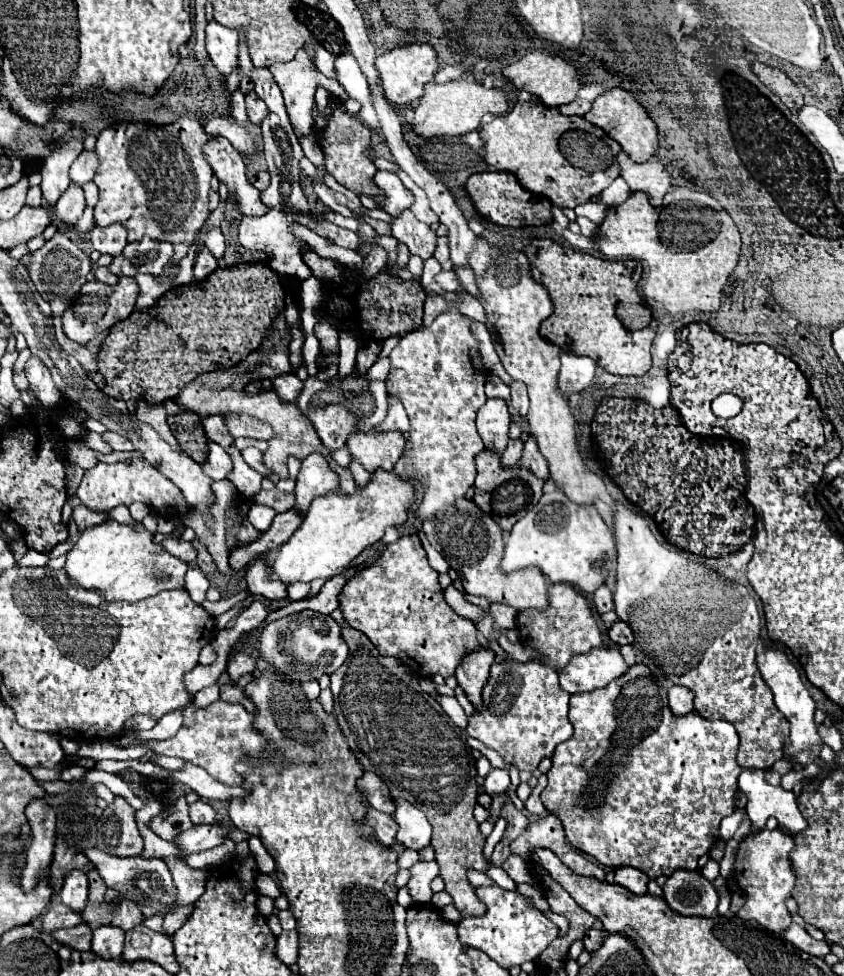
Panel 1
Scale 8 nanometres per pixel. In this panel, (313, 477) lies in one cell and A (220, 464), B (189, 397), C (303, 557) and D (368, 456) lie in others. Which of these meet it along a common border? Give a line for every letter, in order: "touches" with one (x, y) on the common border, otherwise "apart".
A: apart
B: touches (328, 464)
C: touches (316, 497)
D: apart

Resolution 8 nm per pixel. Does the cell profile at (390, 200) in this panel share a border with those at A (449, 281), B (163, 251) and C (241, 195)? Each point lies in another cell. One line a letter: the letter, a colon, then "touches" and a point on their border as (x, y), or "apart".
A: apart
B: apart
C: apart

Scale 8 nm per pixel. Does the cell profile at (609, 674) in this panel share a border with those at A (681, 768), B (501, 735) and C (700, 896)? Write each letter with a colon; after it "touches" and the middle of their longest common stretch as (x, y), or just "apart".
A: touches (603, 686)
B: touches (560, 684)
C: apart

